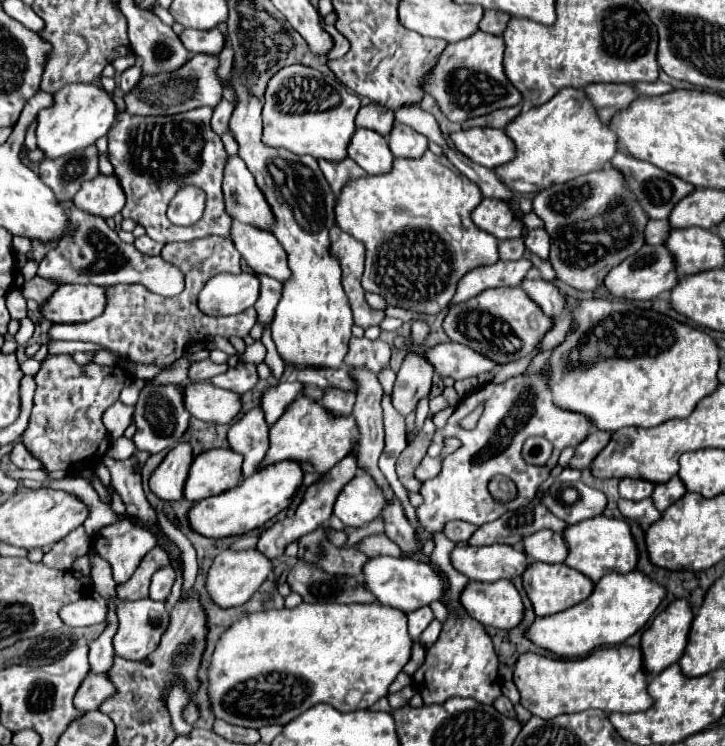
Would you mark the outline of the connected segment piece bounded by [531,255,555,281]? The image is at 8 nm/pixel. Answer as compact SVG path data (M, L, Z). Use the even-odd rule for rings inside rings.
M531 255L531 261L533 261L533 265L541 271L541 275L543 275L543 279L545 279L545 281L553 281L553 279L555 279L555 271L553 271L551 263L541 261L541 259L537 259L535 255Z

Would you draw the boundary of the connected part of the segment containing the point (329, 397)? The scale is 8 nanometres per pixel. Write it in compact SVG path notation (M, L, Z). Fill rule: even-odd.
M331 389L331 391L325 391L325 397L323 397L323 407L335 415L335 417L341 417L341 415L349 415L353 411L353 403L355 403L355 395L353 393L347 393L347 391L337 391L337 389Z

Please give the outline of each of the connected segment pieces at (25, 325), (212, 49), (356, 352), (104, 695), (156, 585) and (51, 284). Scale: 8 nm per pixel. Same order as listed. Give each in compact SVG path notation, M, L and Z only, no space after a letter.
M25 317L25 319L21 321L21 329L19 329L19 333L15 335L17 343L21 343L21 345L27 345L27 341L33 337L33 331L35 331L35 325L33 325L33 321L31 321L29 317Z
M185 29L179 35L181 43L191 51L191 53L211 53L219 55L225 47L225 35L219 29L211 31L197 31L197 29Z
M351 337L345 365L349 371L353 371L353 367L365 367L373 373L381 373L385 367L389 367L389 357L391 357L391 349L381 339L369 341L365 337L363 339Z
M89 673L75 695L75 705L81 711L99 709L101 703L109 699L109 695L113 695L113 691L115 687L109 679L109 673Z
M171 567L159 569L151 581L151 599L165 603L167 597L171 595L173 583L175 583L175 571Z
M35 275L33 279L29 279L29 281L25 281L25 283L21 285L21 293L23 293L25 299L33 299L33 301L37 301L39 305L43 305L45 299L49 299L49 295L55 291L55 287L57 287L55 281L49 281L49 279L45 279L45 277Z

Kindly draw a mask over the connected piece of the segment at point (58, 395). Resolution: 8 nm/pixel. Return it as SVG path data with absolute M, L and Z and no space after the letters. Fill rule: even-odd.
M55 355L43 361L35 375L37 391L29 427L23 433L23 445L43 463L47 471L79 471L97 467L109 449L109 439L101 415L111 407L131 377L119 367L77 365L71 355Z

